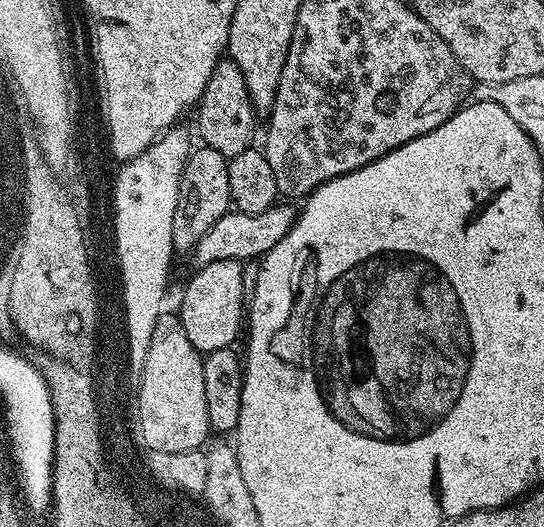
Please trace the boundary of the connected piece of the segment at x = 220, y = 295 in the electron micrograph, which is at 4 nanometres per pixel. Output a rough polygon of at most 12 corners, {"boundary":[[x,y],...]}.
{"boundary":[[243,264],[197,268],[180,318],[197,351],[244,327]]}

